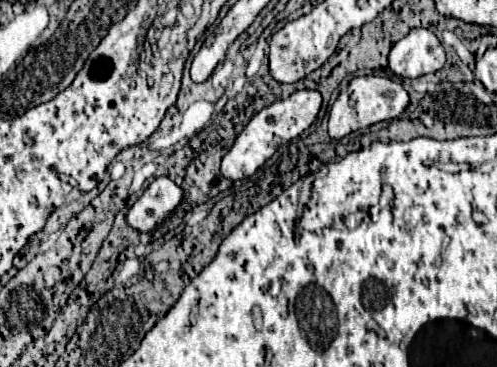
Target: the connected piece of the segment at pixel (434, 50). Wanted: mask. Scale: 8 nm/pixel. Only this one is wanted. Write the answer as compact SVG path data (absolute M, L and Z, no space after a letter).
M411 29L389 51L389 69L401 77L421 77L445 65L441 41L429 29Z

